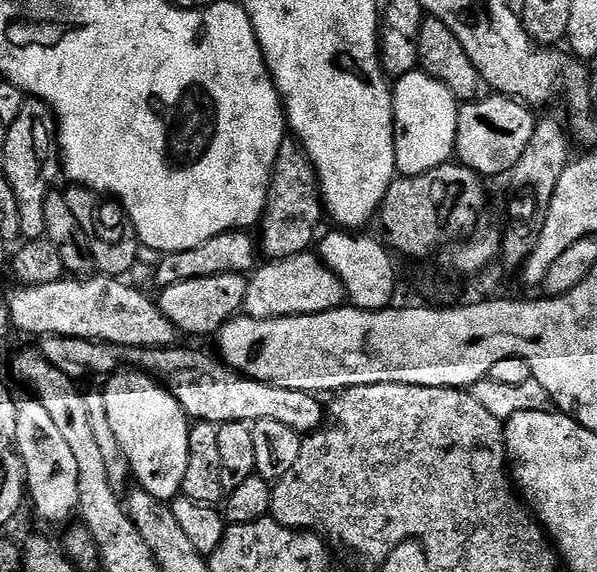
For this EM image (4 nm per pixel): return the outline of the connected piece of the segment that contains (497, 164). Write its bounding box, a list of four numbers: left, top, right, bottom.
[455,93,537,177]

